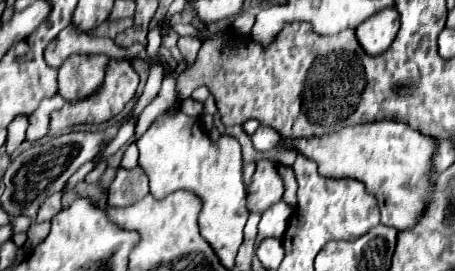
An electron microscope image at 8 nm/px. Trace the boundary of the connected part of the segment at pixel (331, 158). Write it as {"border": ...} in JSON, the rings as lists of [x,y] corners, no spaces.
{"border":[[[380,120],[370,124],[356,124],[342,128],[334,134],[324,134],[316,138],[294,138],[284,140],[278,146],[292,148],[298,154],[314,160],[318,164],[320,176],[328,178],[354,178],[366,184],[378,200],[382,224],[396,230],[404,230],[416,222],[424,210],[424,198],[428,196],[430,178],[430,158],[438,146],[436,140],[412,130],[408,124]]]}

